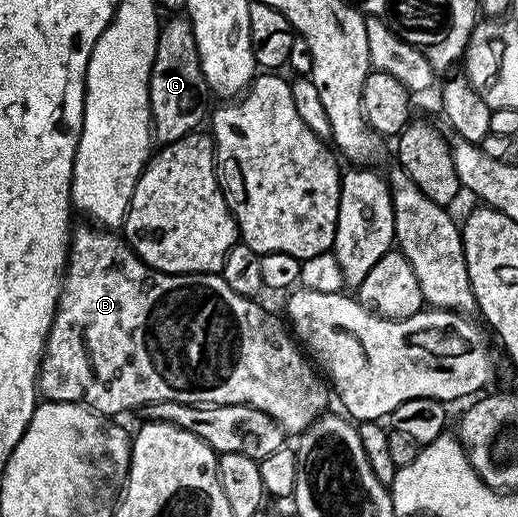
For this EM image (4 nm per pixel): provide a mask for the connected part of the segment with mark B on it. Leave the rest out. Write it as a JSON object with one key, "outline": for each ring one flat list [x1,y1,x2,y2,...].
{"outline":[[84,223,81,229,79,226,73,232,72,244,68,247,68,267,64,270,60,303,44,344,44,355,40,359,39,396,50,401,73,401,75,405,84,405,101,415,116,415,112,413,124,413,127,409,139,410,155,401,173,401,187,405,253,405,258,407,258,411,266,411,266,415,275,419,284,428,285,434,302,435,329,408,330,389,290,332,289,326,283,320,280,322,274,314,267,313,258,302,259,300,238,295,238,291,234,291,234,287,230,287,230,283,226,283,220,273,163,273,152,269,133,251,119,232]]}

